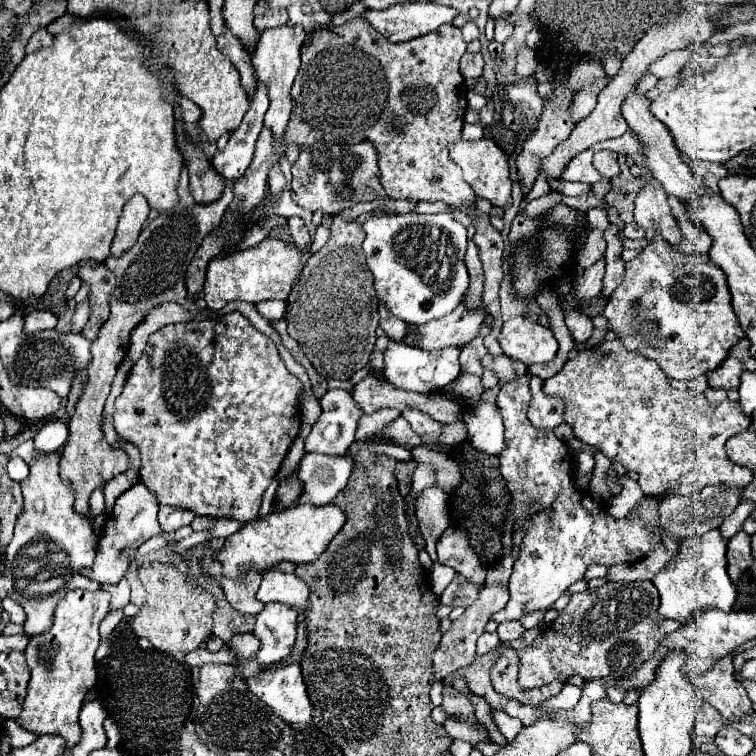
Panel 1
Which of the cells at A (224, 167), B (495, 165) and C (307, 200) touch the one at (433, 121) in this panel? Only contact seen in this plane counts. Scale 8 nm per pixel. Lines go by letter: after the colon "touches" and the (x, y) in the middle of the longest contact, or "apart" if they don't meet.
A: touches (252, 156)
B: touches (462, 171)
C: touches (355, 143)

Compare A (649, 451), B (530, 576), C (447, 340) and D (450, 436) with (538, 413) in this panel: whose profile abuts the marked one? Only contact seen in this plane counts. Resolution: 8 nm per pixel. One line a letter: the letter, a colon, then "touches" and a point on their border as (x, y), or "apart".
A: touches (555, 396)
B: touches (528, 408)
C: apart
D: apart

